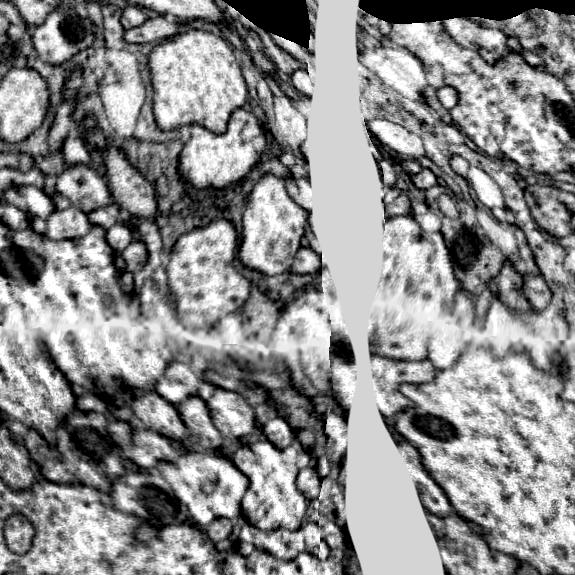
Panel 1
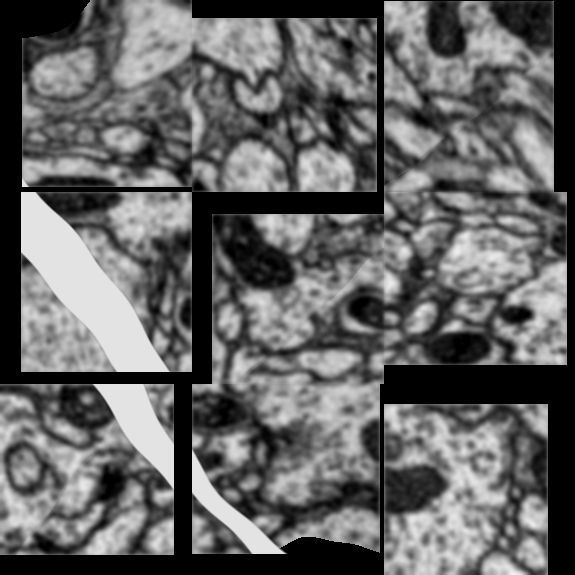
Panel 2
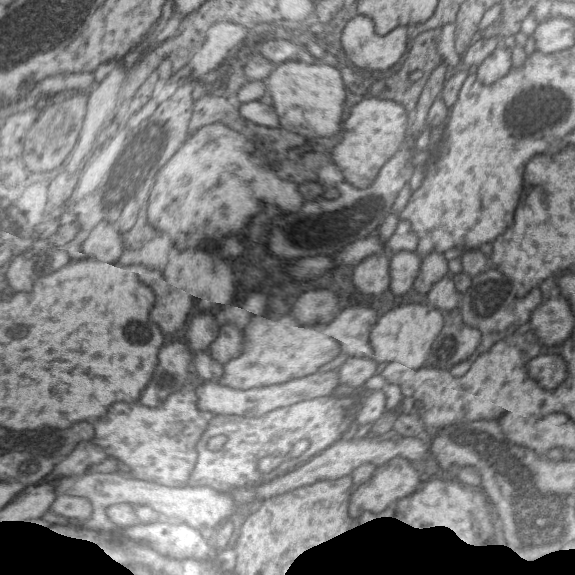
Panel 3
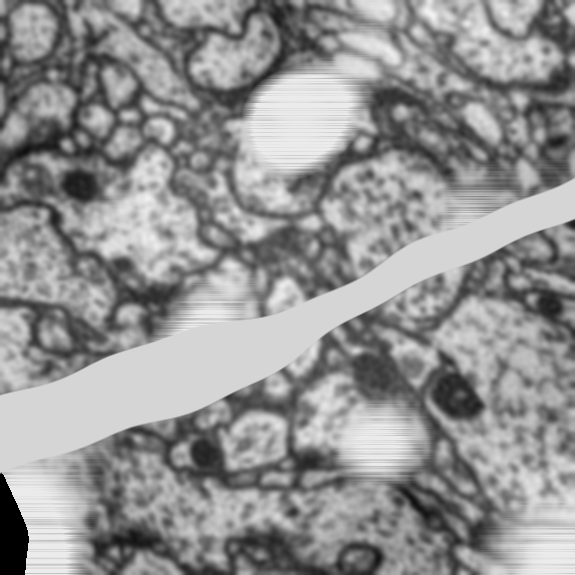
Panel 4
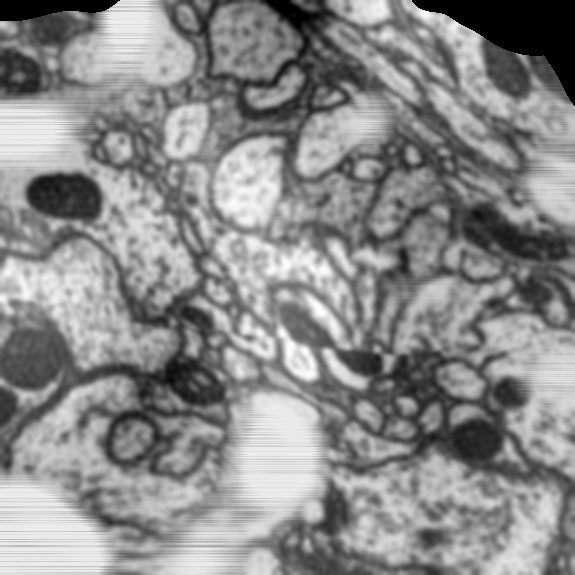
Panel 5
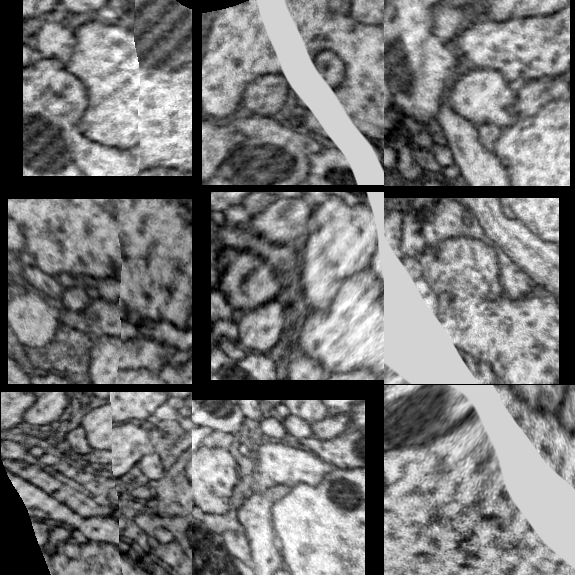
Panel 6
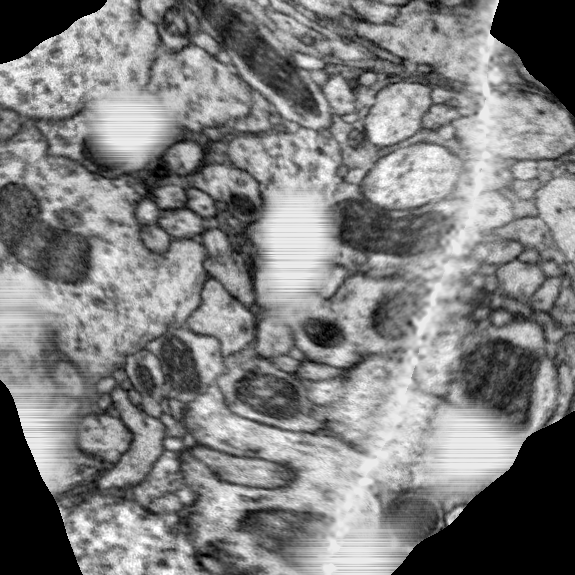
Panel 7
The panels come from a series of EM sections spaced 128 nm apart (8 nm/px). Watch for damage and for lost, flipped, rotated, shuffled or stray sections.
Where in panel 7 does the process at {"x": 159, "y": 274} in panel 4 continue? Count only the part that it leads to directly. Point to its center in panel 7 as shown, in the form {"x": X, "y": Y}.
{"x": 510, "y": 399}

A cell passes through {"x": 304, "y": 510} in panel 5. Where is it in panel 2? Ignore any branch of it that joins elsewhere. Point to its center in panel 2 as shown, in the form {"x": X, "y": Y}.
{"x": 252, "y": 482}

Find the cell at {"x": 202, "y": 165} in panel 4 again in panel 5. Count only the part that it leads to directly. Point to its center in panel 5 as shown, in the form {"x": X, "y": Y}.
{"x": 175, "y": 170}

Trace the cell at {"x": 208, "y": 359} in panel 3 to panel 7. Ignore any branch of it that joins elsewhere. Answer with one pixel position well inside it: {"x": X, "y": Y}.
{"x": 182, "y": 157}

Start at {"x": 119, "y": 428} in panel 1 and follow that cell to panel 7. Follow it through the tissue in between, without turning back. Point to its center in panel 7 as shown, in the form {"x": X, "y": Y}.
{"x": 285, "y": 363}

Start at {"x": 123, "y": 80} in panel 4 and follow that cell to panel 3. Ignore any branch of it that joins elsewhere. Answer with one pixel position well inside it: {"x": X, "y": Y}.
{"x": 477, "y": 54}

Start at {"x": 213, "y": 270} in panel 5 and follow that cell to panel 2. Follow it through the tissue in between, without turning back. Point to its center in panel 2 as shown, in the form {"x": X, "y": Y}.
{"x": 219, "y": 286}

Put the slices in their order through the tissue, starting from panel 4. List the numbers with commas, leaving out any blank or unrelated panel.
4, 1, 3, 6, 5, 2, 7

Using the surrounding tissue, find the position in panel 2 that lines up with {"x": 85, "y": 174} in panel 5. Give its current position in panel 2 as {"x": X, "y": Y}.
{"x": 92, "y": 178}

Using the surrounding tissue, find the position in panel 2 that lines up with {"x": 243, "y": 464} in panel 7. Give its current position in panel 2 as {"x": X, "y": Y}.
{"x": 39, "y": 483}

